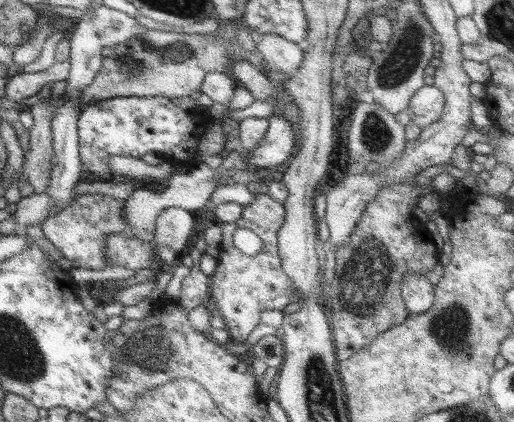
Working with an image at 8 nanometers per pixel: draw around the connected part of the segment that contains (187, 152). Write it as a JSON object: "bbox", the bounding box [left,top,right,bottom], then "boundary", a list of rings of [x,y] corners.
{"bbox":[76,97,210,178],"boundary":[[[120,97],[96,101],[84,106],[76,121],[79,160],[84,169],[103,178],[109,175],[106,159],[112,156],[140,159],[145,154],[155,154],[164,162],[168,162],[172,168],[187,166],[190,169],[197,163],[197,144],[201,135],[206,132],[206,127],[210,125],[209,120],[210,116],[203,113],[201,108],[183,110],[164,97]]]}

